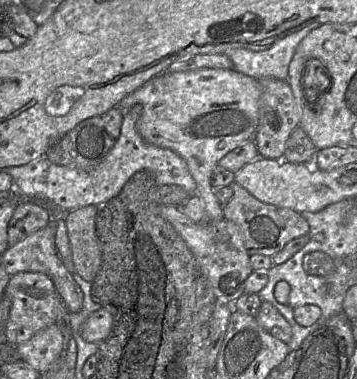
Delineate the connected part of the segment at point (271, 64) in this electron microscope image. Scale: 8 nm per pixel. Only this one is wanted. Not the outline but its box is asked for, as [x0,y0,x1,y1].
[227,23,321,81]

